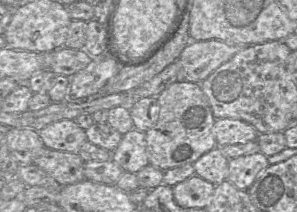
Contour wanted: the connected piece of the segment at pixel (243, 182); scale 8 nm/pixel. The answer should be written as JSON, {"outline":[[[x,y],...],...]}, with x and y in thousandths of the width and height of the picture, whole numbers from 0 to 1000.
{"outline":[[[879,717],[774,750],[768,854],[801,892],[835,896],[902,778],[899,736]]]}

